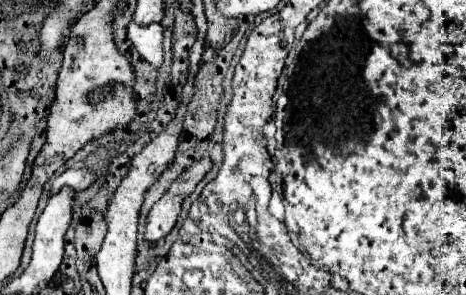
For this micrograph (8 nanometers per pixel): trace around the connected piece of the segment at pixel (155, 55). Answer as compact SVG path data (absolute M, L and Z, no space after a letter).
M134 21L128 23L128 41L138 51L138 55L148 61L154 69L158 69L164 61L162 55L162 25L154 23L148 27L138 27Z

